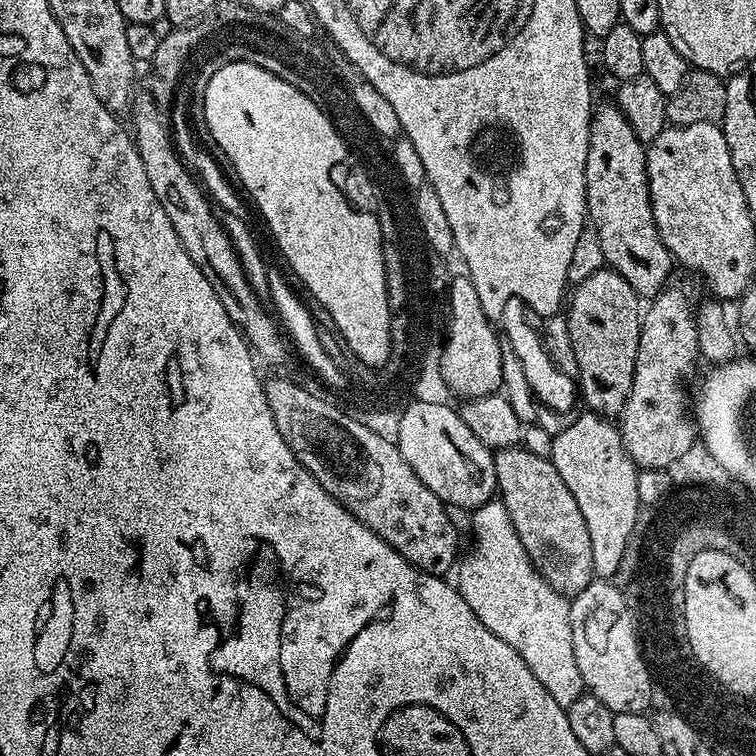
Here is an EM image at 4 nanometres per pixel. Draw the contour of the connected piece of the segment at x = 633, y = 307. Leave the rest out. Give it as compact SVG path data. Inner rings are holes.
M603 266L571 289L566 317L580 371L579 395L597 416L619 417L634 382L634 362L638 358L642 319L641 297L637 296L630 282L622 278L622 274Z

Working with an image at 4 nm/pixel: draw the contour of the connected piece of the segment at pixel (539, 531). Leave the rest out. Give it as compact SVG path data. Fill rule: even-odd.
M523 446L499 449L495 458L494 470L499 499L503 500L510 514L510 522L514 522L514 530L518 530L518 538L522 538L522 546L526 546L526 554L538 570L538 574L554 591L563 596L571 598L586 590L586 586L594 579L594 554L590 550L590 530L586 530L586 518L582 518L578 502L574 502L570 486L562 482L562 474L558 474L548 456L539 456Z

